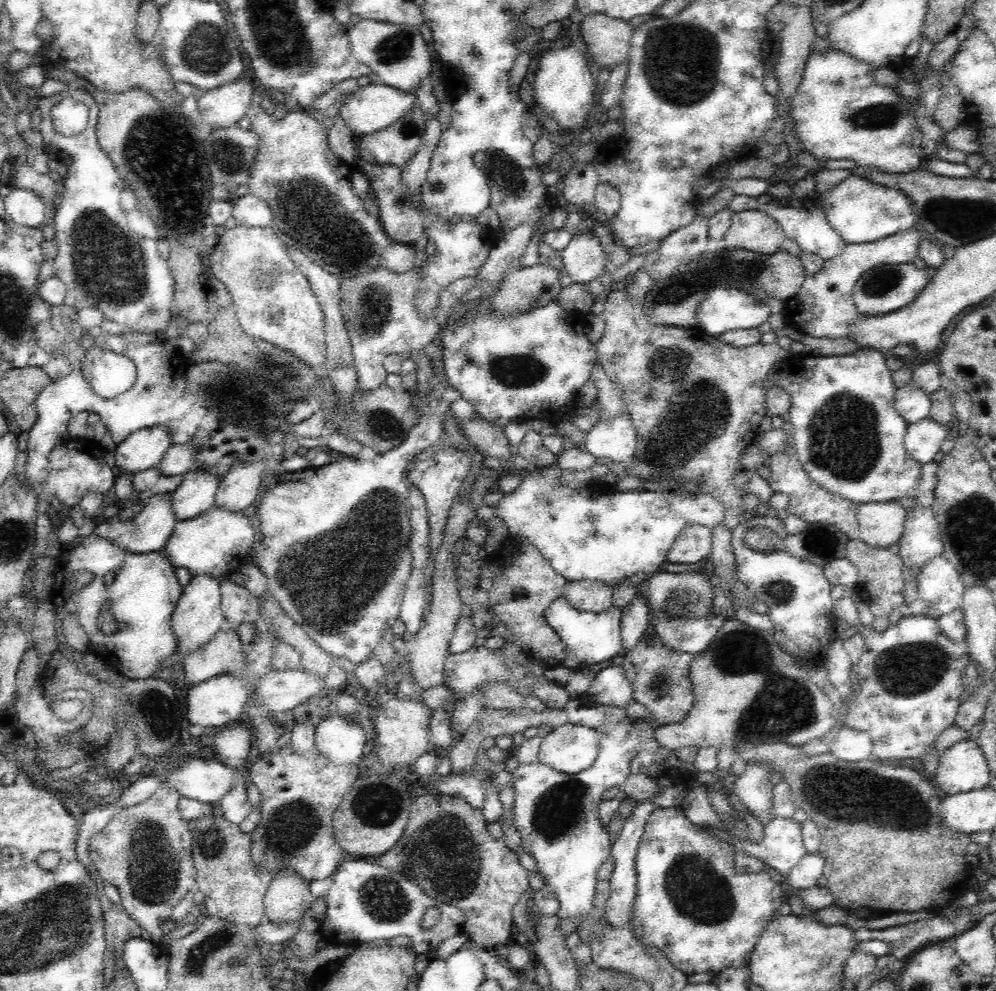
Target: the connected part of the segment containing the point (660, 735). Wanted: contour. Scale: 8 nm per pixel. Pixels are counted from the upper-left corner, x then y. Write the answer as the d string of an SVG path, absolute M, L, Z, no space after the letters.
M736 618L725 619L720 630L716 633L715 639L710 643L710 646L694 657L689 668L690 680L693 684L694 704L685 719L680 722L659 725L654 730L655 739L662 748L668 749L670 752L676 752L679 748L697 746L704 748L706 746L714 746L716 748L724 748L724 746L734 747L738 742L783 742L793 747L802 746L810 740L821 739L834 725L842 719L843 707L835 708L835 705L830 703L828 696L824 694L823 688L814 684L808 676L807 667L799 658L792 655L788 650L784 649L779 643L770 637L770 634L762 630L754 628L742 623Z

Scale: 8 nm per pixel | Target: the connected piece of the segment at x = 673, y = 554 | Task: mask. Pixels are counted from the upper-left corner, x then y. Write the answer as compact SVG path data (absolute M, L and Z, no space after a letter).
M688 524L676 536L667 560L676 564L708 562L711 549L712 529L701 524Z

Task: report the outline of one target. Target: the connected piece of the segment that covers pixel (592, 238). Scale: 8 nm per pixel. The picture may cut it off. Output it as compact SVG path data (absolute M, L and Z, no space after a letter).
M594 232L575 234L559 252L559 262L574 283L588 285L612 266Z

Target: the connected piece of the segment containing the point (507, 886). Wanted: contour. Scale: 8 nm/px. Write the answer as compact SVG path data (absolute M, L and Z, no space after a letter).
M434 788L418 791L416 792L416 796L418 796L418 798L412 802L412 808L409 812L406 828L404 828L400 840L398 840L398 842L394 844L384 856L380 856L380 858L376 860L376 863L390 869L391 871L400 872L403 877L406 876L408 880L412 880L412 883L422 889L427 896L437 899L444 904L456 906L463 915L466 916L465 924L463 925L463 932L467 933L469 940L474 941L479 947L493 950L495 947L504 945L508 936L512 934L512 926L515 925L513 920L513 908L529 888L528 871L520 865L520 862L518 861L518 851L516 852L510 848L506 848L504 842L496 842L486 829L488 822L486 822L486 819L484 818L483 810L481 808L476 809L473 806L470 806L470 804L468 804L468 802L466 802L461 796L442 794L438 790L435 792Z

